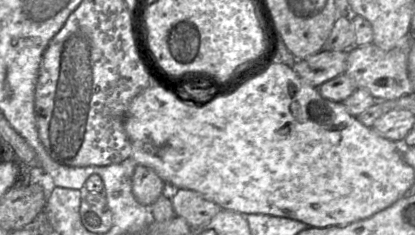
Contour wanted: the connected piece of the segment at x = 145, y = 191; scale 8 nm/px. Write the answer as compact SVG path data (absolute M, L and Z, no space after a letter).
M144 165L135 167L132 177L132 193L145 207L150 207L169 187L157 173Z

